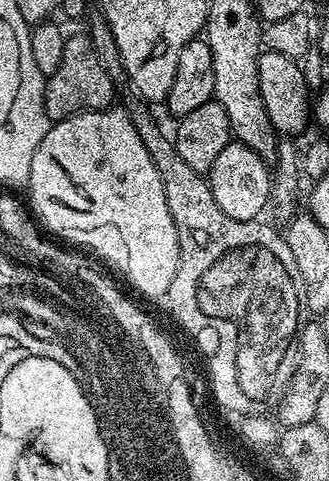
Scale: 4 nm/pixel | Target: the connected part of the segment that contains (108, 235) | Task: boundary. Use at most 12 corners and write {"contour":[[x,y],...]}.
{"contour":[[125,108],[55,120],[32,157],[47,234],[165,298],[180,243]]}

